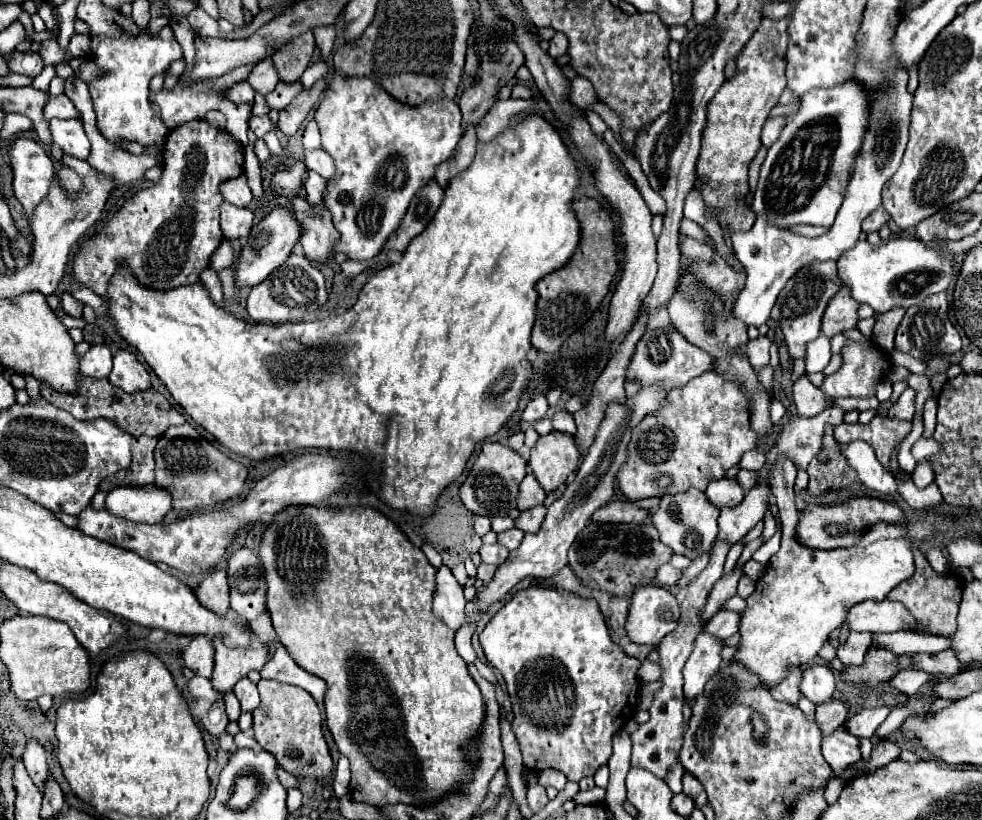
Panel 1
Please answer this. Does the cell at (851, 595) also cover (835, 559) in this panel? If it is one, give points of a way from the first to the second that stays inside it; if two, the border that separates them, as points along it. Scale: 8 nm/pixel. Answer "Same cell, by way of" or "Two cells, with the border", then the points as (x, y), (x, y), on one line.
Same cell, by way of (841, 577)

